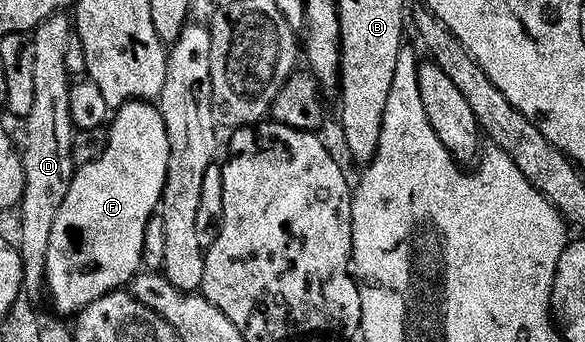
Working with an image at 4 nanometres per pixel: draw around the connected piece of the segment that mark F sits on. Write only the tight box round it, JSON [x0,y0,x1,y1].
[46,102,169,316]

